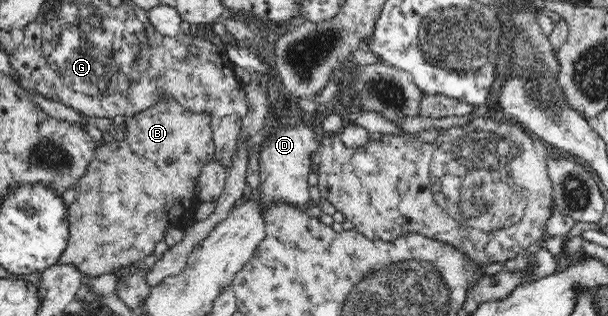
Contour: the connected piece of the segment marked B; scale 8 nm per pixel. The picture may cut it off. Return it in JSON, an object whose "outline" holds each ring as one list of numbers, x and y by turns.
{"outline":[[171,97,157,100,157,103,153,108,146,109,146,111,142,111,142,113,138,113,132,118,128,118,126,125,128,127,128,137,125,137,122,141,117,141,113,138,111,142,106,143,101,148,97,147,94,159,87,167,86,175,80,179,80,185,78,186,75,197,76,202,72,203,72,206,67,208,68,243,66,249,62,252,58,261,56,261,56,264,58,264,58,266,74,266,76,271,84,276,98,277,98,275,102,275,102,273,112,273,112,271,116,271,116,269,120,269,120,267,126,267,126,265,130,265,130,263,142,260,147,255,153,253,155,243,164,240,164,233,166,233,169,226,184,229,186,223,193,223,193,210,199,206,199,203,197,203,197,199,195,198,195,192,197,191,196,179,198,179,201,169,207,163,213,161,214,144,212,141,211,118,206,113,190,112]]}

